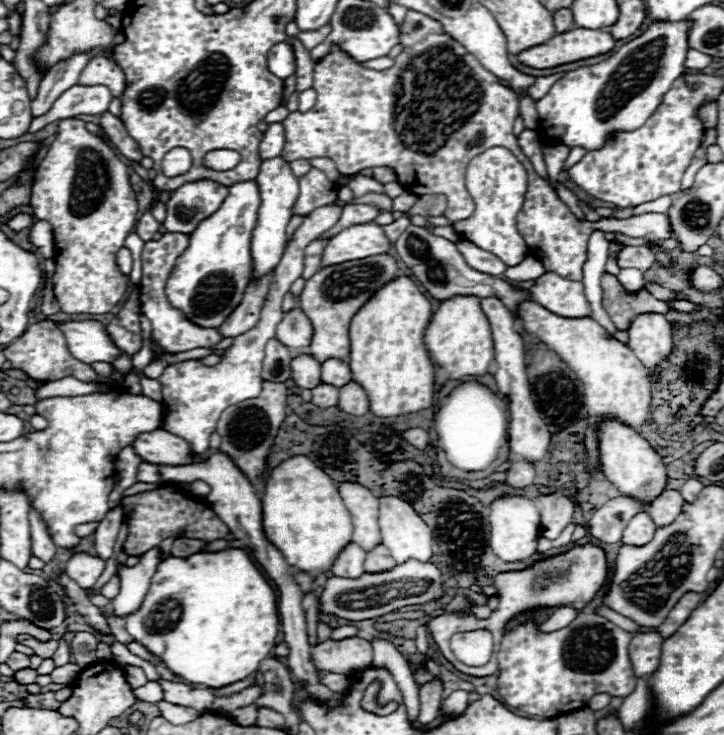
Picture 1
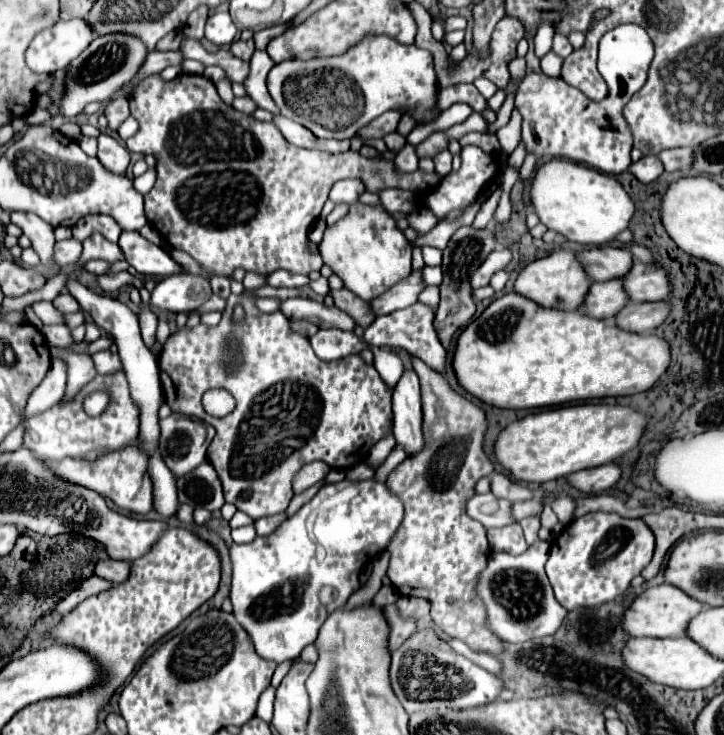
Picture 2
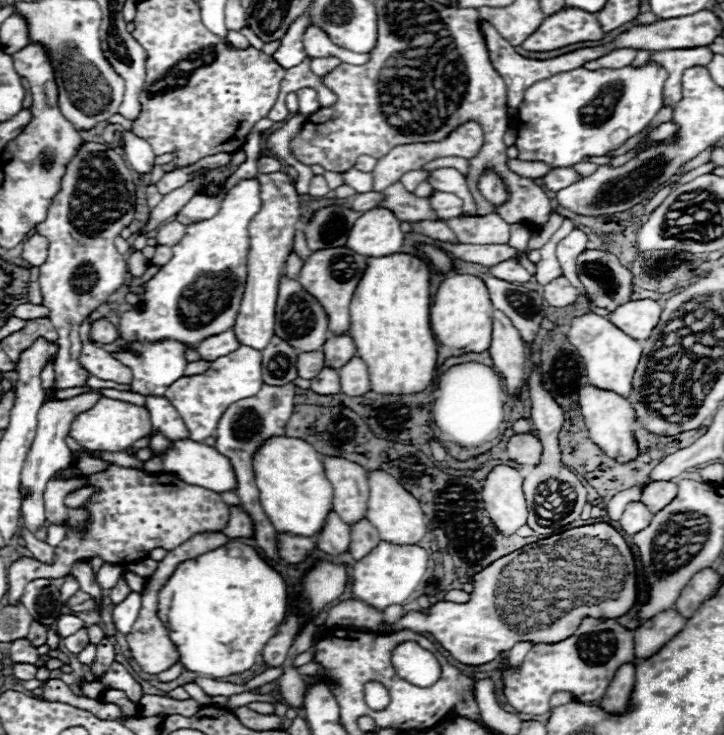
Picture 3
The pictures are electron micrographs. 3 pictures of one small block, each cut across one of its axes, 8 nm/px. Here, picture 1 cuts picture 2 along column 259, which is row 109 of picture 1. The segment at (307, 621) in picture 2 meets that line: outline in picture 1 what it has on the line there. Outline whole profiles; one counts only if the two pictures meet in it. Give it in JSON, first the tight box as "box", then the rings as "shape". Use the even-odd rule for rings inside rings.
{"box":[536,18,690,150],"shape":[[[690,18],[682,22],[652,22],[642,36],[618,48],[608,60],[562,76],[550,92],[536,102],[540,128],[544,128],[546,138],[556,138],[570,148],[582,146],[596,150],[612,130],[636,130],[642,126],[662,96],[672,88],[674,80],[686,72],[684,58],[690,48],[690,28]]]}

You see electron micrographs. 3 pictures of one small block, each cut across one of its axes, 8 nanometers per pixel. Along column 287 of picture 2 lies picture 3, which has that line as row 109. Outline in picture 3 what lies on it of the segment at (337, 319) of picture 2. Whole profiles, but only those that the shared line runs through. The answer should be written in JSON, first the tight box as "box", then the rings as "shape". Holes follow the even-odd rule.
{"box":[296,88,320,116],"shape":[[[300,88],[296,94],[298,94],[298,102],[300,102],[300,112],[304,116],[310,116],[314,110],[320,108],[318,94],[314,88]]]}

